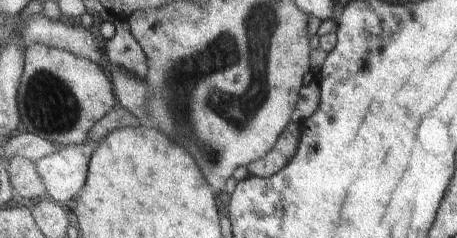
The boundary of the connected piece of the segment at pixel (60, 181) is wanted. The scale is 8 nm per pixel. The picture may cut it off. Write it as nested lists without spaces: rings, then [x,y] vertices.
[[[97,142],[63,147],[36,162],[46,184],[48,197],[58,203],[79,198],[86,185],[90,160]]]

